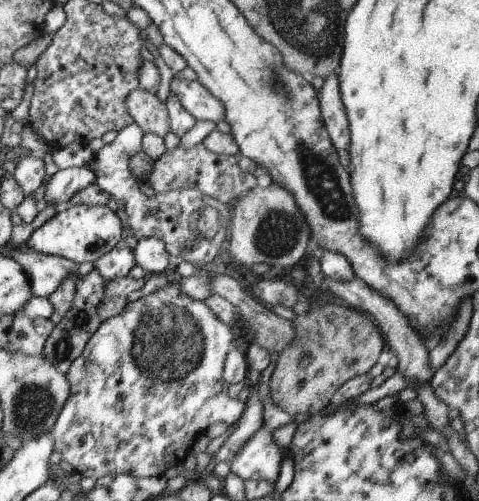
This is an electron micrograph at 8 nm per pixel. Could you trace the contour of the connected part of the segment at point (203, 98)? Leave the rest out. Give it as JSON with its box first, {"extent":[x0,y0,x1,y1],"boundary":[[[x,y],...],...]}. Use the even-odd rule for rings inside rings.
{"extent":[169,78,224,122],"boundary":[[[173,78],[169,84],[170,91],[175,94],[181,104],[195,120],[219,122],[224,119],[224,106],[197,80],[178,80]]]}

